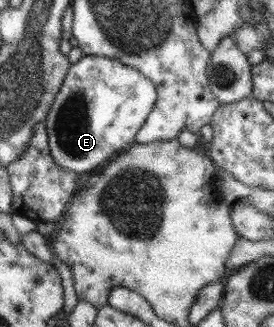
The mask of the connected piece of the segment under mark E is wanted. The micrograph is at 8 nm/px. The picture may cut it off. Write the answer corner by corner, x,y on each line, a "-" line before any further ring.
84,54
80,60
70,64
65,81
44,123
54,163
79,174
102,166
118,154
128,151
136,145
136,135
152,112
156,101
155,86
136,69
118,60

